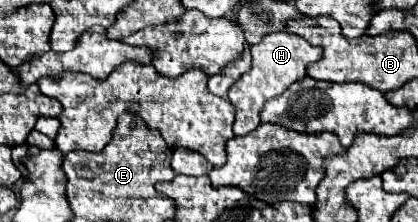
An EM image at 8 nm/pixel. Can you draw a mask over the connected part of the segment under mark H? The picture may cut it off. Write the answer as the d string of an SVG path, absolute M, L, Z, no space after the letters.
M277 31L277 33L265 35L261 39L261 43L253 45L251 57L253 57L251 59L251 71L243 73L239 77L239 81L235 85L231 85L231 89L227 93L229 101L235 107L235 125L233 125L235 135L247 135L261 123L259 121L261 105L269 97L277 97L277 93L283 93L293 81L299 81L301 77L305 77L307 65L321 59L321 47L313 47L305 39L293 37L291 33Z

